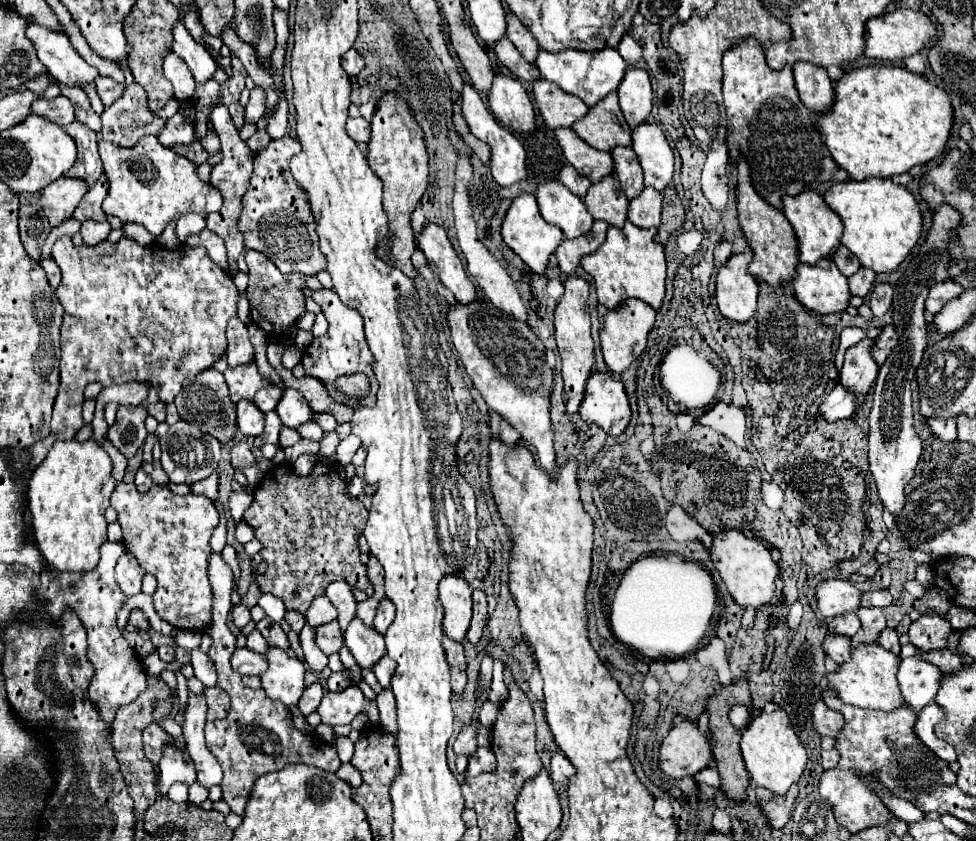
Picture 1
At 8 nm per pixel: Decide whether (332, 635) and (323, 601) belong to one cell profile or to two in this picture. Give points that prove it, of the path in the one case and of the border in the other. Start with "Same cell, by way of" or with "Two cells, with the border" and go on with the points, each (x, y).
Two cells, with the border (315, 629), (318, 626), (333, 622), (337, 619)

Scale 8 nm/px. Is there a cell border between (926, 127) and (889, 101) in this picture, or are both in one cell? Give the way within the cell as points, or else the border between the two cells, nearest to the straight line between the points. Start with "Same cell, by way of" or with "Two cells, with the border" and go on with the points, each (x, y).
Same cell, by way of (928, 124), (920, 109)

